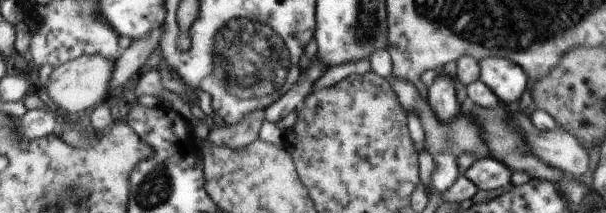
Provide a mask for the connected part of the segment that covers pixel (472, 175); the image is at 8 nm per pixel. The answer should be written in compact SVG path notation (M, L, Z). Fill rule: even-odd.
M492 156L474 160L463 176L478 190L492 191L505 187L510 181L510 168Z

